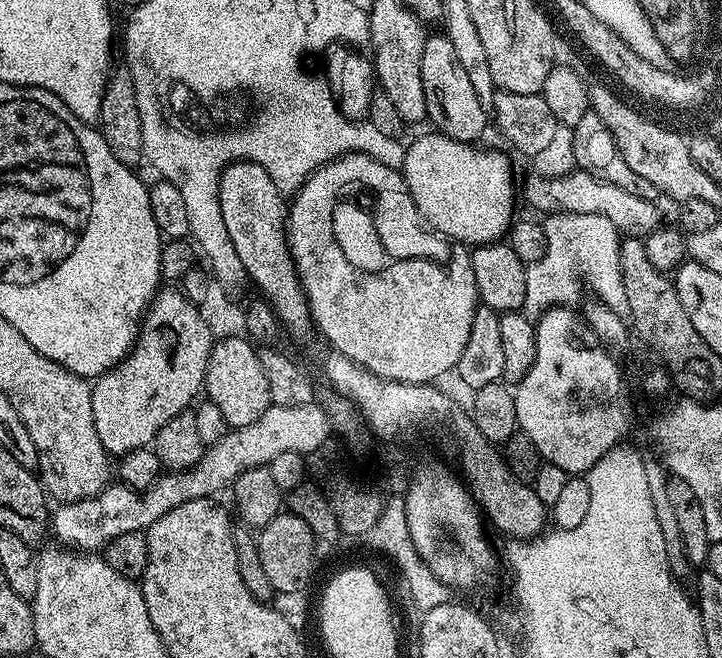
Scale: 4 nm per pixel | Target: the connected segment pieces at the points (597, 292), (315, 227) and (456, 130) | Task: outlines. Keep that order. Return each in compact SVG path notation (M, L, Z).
M555 211L543 221L548 239L546 254L538 262L527 265L526 274L526 302L522 309L525 316L534 322L546 308L575 305L580 296L580 276L593 288L594 296L610 308L617 310L624 308L626 290L622 290L622 270L620 269L620 242L622 236L617 232L610 218L600 216L598 213L572 213Z
M347 152L314 169L291 197L286 221L288 249L306 294L308 308L312 311L315 331L321 332L328 339L327 347L331 351L341 352L378 378L403 384L431 384L439 381L439 376L447 372L449 375L455 369L458 358L462 358L466 338L470 338L474 310L480 303L469 249L464 246L453 247L451 256L443 263L411 259L385 263L380 272L356 269L342 254L331 225L335 206L342 196L340 192L347 188L369 188L372 194L386 190L402 191L405 189L404 173L399 168L386 166L386 162L378 162L378 158L370 158L370 154Z
M445 34L429 35L422 46L422 91L426 94L427 123L444 136L463 144L476 144L490 128L490 116L458 62L457 51Z

